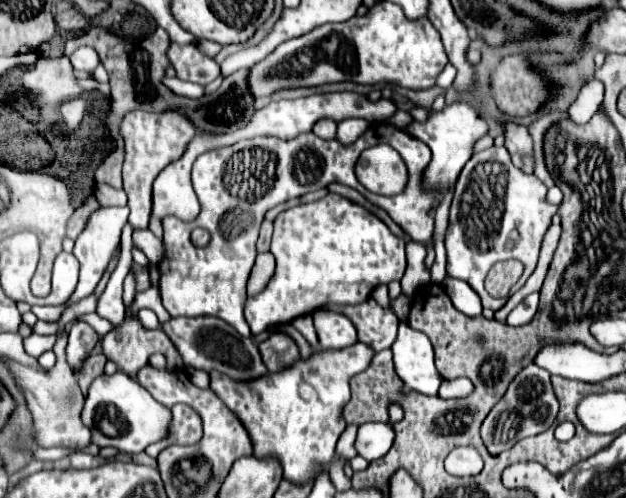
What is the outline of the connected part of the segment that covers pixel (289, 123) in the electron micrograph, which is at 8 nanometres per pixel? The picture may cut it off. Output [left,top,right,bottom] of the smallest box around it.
[239,91,397,139]

